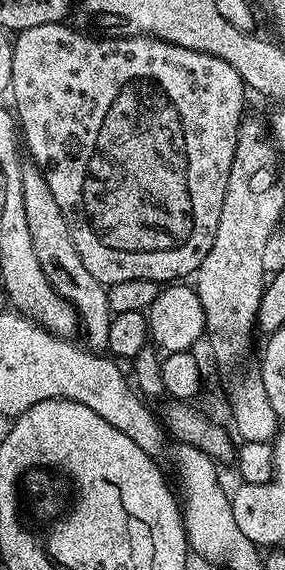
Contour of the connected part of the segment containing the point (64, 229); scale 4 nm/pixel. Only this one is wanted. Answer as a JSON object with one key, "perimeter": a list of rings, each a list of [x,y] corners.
{"perimeter":[[[26,162],[22,165],[22,172],[21,189],[24,193],[25,218],[40,266],[43,267],[44,274],[47,275],[47,280],[56,290],[56,294],[60,294],[78,311],[80,328],[84,336],[86,332],[85,343],[94,350],[105,349],[112,315],[106,297],[107,285],[92,278],[92,274],[84,270],[84,262],[80,262],[80,254],[76,254],[76,242],[72,242],[64,210],[60,210],[48,182],[44,182],[42,171],[32,162]]]}

